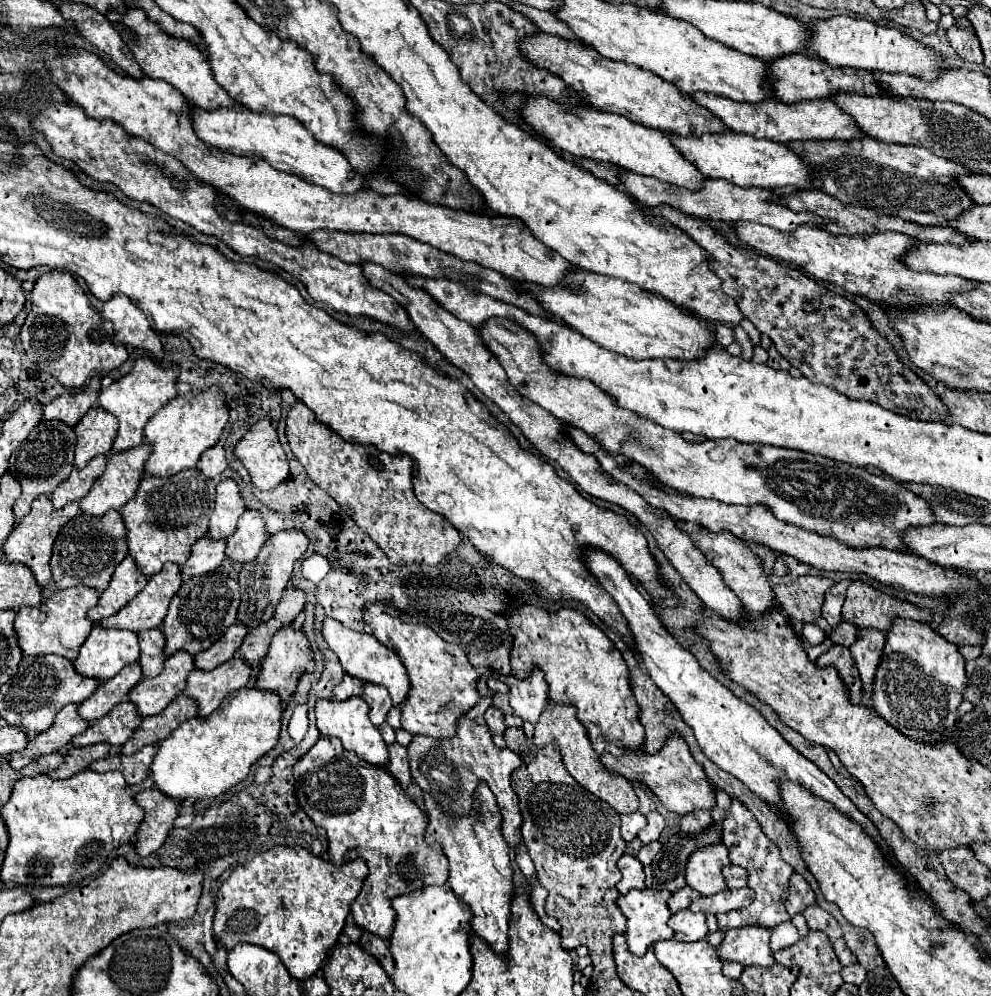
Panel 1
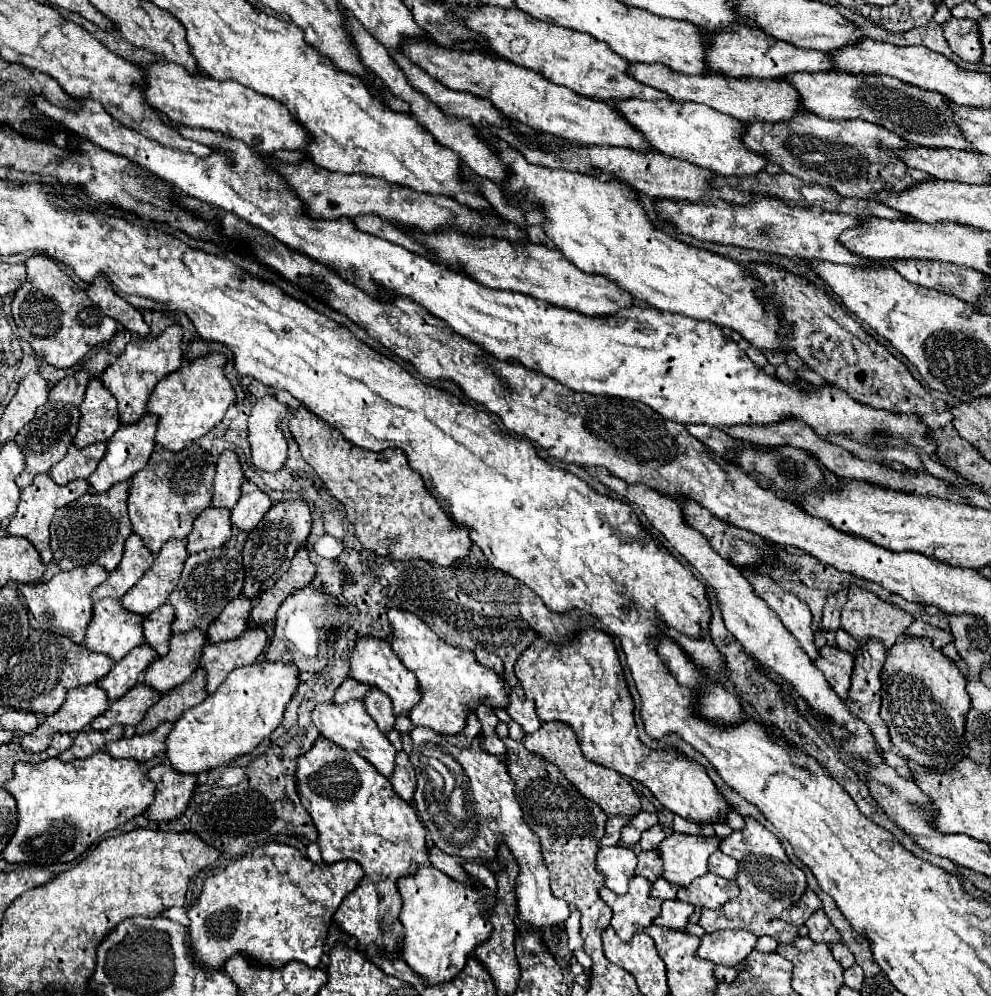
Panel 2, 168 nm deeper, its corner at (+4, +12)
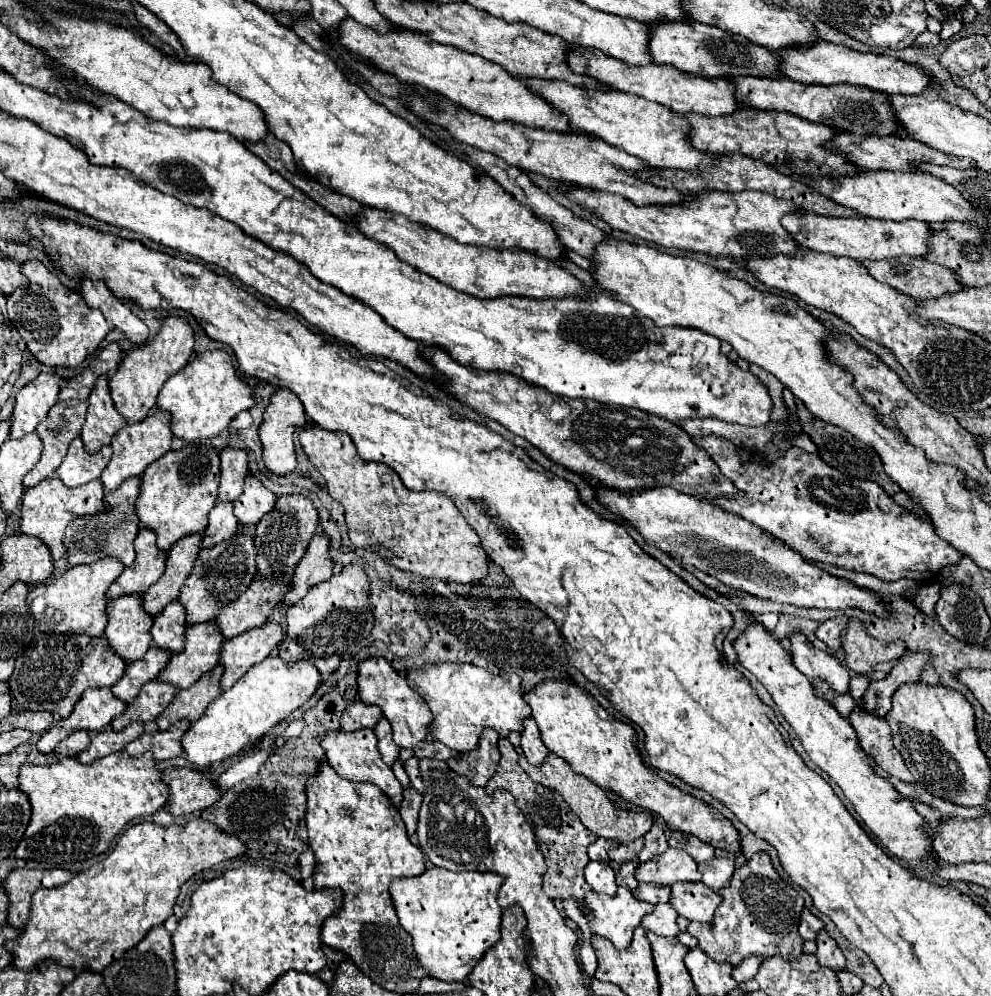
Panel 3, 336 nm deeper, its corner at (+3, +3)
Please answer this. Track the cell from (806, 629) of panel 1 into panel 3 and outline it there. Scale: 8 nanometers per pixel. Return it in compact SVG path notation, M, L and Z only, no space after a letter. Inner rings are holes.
M856 674L854 677L851 677L850 693L856 702L862 699L868 689L869 684L870 680L863 675Z

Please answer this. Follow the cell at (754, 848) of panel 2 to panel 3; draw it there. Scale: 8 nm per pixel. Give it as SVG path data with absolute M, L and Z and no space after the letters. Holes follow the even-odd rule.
M756 852L732 876L728 888L720 890L720 896L724 898L724 902L714 914L712 928L704 928L704 924L692 922L688 926L688 932L698 940L698 946L716 962L728 960L736 966L748 954L758 954L764 958L778 954L790 960L802 954L804 940L800 938L796 926L800 924L798 920L800 912L804 910L804 900L792 884L780 880L766 852Z

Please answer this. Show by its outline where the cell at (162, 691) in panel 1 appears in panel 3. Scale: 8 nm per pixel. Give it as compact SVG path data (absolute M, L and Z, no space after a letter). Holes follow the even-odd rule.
M214 620L188 626L184 634L186 648L168 660L166 668L158 674L158 680L172 684L178 690L192 686L202 674L216 666L222 640Z

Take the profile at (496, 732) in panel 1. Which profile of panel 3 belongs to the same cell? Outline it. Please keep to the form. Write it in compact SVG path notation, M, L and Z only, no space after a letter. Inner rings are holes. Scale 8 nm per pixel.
M482 730L478 748L474 752L464 752L460 758L448 760L448 766L470 778L474 786L484 786L496 772L496 766L500 762L500 752L498 752L498 734L496 730Z

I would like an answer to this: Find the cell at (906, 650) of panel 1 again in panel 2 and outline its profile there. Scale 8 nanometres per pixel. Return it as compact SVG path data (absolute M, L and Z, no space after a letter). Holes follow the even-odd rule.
M907 637L887 651L881 681L881 719L887 723L891 741L899 753L917 767L941 773L955 769L955 765L969 755L965 715L971 709L971 699L965 691L967 679L955 663L941 651L931 649L931 641Z

